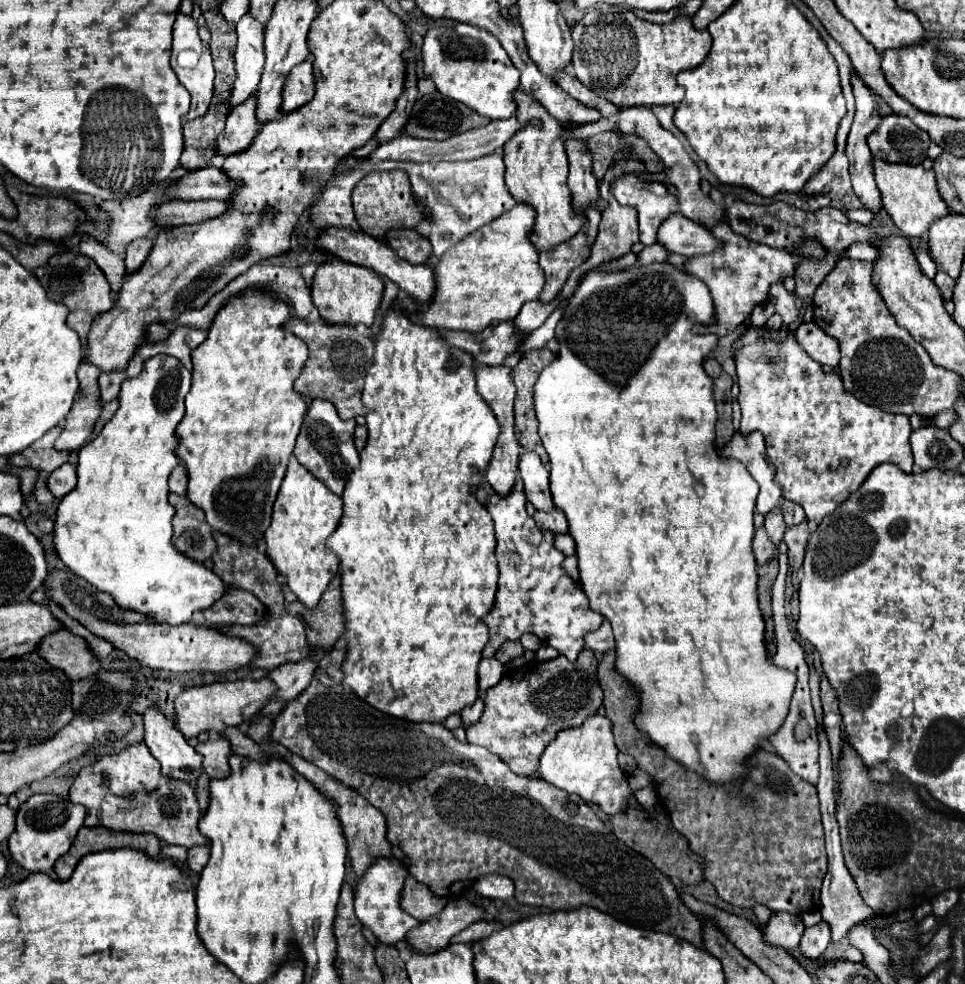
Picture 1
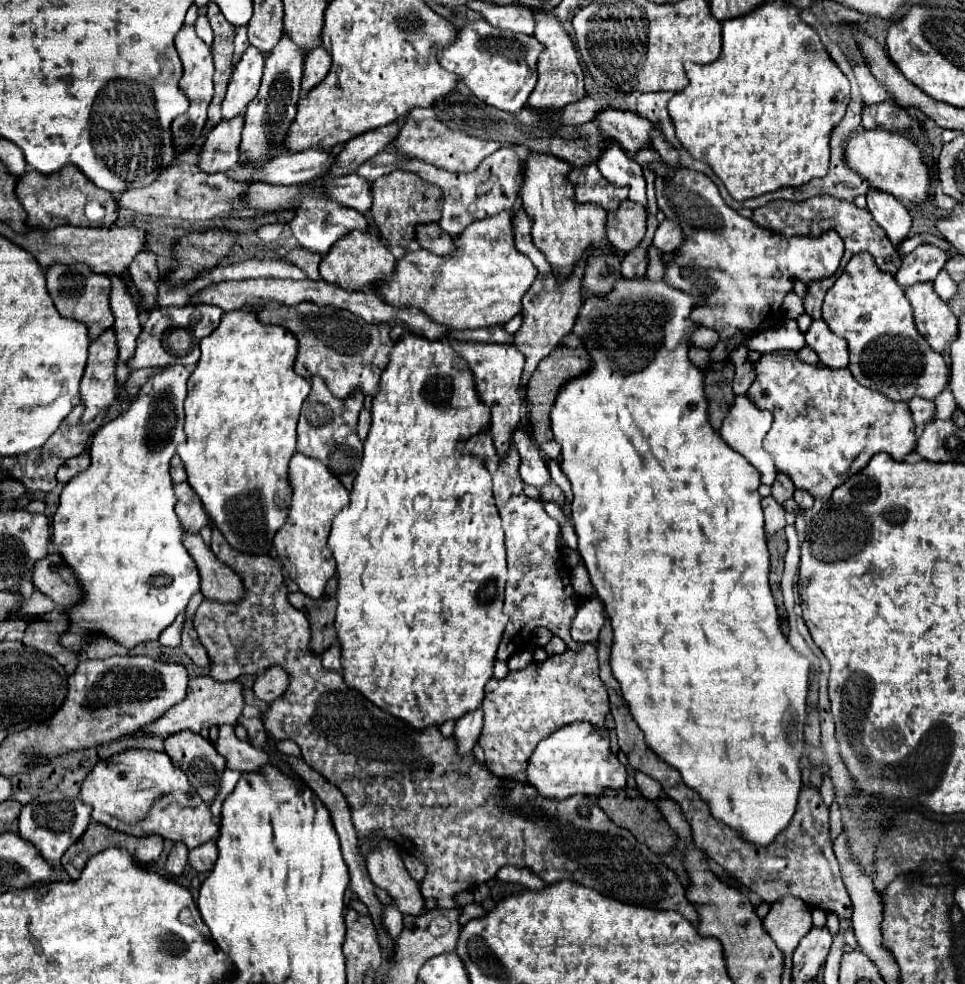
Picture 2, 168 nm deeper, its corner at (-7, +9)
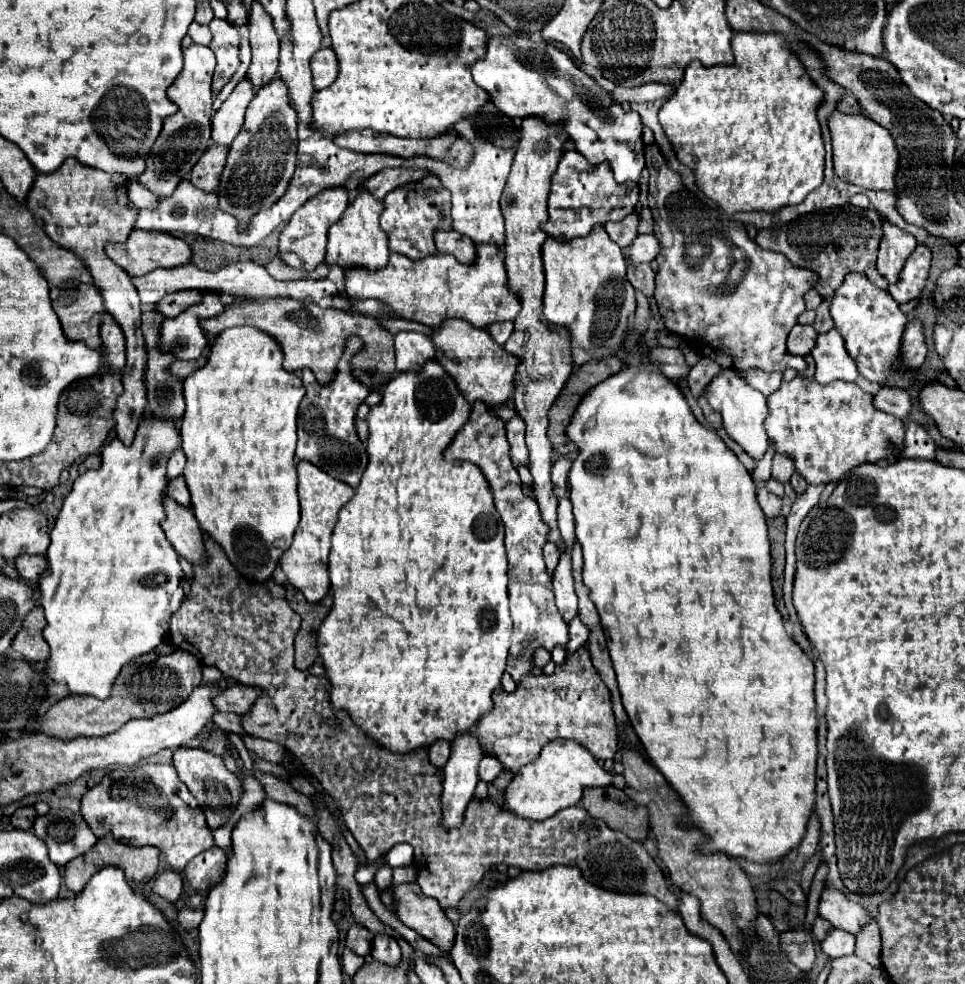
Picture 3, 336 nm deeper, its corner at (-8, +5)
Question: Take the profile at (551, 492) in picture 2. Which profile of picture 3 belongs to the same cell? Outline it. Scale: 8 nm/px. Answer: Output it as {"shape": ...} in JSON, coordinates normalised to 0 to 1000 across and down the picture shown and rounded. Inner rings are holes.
{"shape":[[[580,465],[572,474],[572,492],[574,492],[574,502],[578,506],[589,504],[589,478],[591,478],[591,472],[593,472],[593,467]]]}

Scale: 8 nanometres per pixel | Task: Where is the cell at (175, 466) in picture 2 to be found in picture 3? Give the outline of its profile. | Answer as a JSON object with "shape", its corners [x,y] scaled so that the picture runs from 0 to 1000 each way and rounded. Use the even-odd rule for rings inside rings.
{"shape":[[[182,457],[182,459],[178,461],[178,465],[174,467],[174,486],[180,488],[180,486],[189,484],[191,474],[193,474],[193,463],[191,463],[189,457]]]}

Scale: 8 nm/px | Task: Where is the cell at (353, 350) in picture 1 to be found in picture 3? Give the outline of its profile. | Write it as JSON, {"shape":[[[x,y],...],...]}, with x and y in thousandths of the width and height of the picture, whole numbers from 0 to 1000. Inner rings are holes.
{"shape":[[[294,303],[294,305],[242,305],[234,311],[234,315],[224,321],[224,323],[216,323],[209,327],[209,333],[213,335],[216,341],[226,341],[230,335],[240,333],[240,331],[263,331],[280,341],[286,343],[286,348],[292,352],[294,356],[294,376],[307,380],[313,374],[321,374],[327,382],[327,386],[332,390],[342,390],[350,378],[350,368],[356,360],[356,352],[361,348],[361,343],[371,341],[375,346],[375,356],[369,358],[365,362],[365,382],[369,386],[373,386],[381,396],[385,398],[394,398],[396,390],[404,388],[404,384],[408,384],[410,380],[410,370],[408,370],[408,341],[390,325],[390,323],[381,323],[375,319],[365,319],[365,317],[356,317],[356,315],[348,315],[348,313],[334,313],[325,307],[313,307],[313,305],[303,305],[303,303]]]}

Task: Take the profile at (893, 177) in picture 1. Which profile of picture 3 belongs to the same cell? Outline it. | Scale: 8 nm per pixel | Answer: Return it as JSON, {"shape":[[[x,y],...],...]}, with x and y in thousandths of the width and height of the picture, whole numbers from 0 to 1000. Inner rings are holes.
{"shape":[[[866,114],[860,124],[862,148],[864,148],[864,175],[877,185],[885,185],[899,193],[928,195],[928,177],[933,171],[933,157],[918,130],[897,118],[883,118]]]}

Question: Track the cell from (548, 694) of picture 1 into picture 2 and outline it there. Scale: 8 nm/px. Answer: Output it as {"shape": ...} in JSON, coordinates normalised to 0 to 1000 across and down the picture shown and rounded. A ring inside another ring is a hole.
{"shape":[[[602,654],[600,663],[588,661],[565,673],[552,673],[544,681],[527,683],[523,691],[509,689],[503,697],[501,711],[503,738],[496,758],[503,764],[505,780],[515,791],[530,791],[546,780],[554,758],[575,742],[606,732],[617,738],[623,748],[631,748],[627,728],[631,724],[629,701],[621,689],[617,654]]]}

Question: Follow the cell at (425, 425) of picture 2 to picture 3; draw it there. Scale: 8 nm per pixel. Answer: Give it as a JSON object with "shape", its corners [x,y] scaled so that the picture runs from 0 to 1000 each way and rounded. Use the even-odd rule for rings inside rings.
{"shape":[[[448,364],[431,372],[433,376],[412,378],[398,394],[394,411],[383,415],[381,421],[381,474],[369,496],[365,508],[352,518],[350,533],[344,543],[344,559],[340,566],[340,580],[345,606],[344,620],[330,640],[330,663],[338,675],[338,687],[344,693],[344,717],[363,722],[369,736],[390,754],[398,756],[406,764],[427,764],[435,758],[446,758],[450,752],[468,752],[473,744],[487,742],[497,728],[510,722],[510,701],[518,697],[518,689],[524,679],[524,667],[531,646],[531,628],[526,622],[526,570],[522,559],[522,535],[512,514],[506,488],[499,478],[485,468],[460,467],[462,455],[468,445],[485,429],[489,413],[477,400],[470,384]]]}

